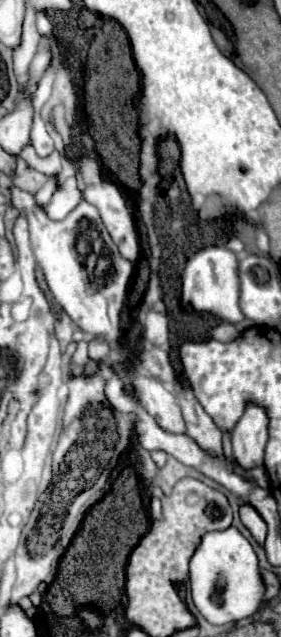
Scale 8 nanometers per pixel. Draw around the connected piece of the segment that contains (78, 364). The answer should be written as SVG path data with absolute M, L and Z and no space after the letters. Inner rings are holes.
M81 341L81 343L77 345L77 351L75 351L73 359L71 359L69 375L79 375L79 373L85 369L87 361L89 361L89 357L87 357L87 341Z

